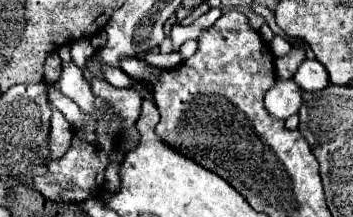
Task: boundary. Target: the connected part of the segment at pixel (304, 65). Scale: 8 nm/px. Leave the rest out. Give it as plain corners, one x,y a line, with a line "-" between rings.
304,59
294,75
294,81
306,91
320,91
330,85
326,69
316,59

